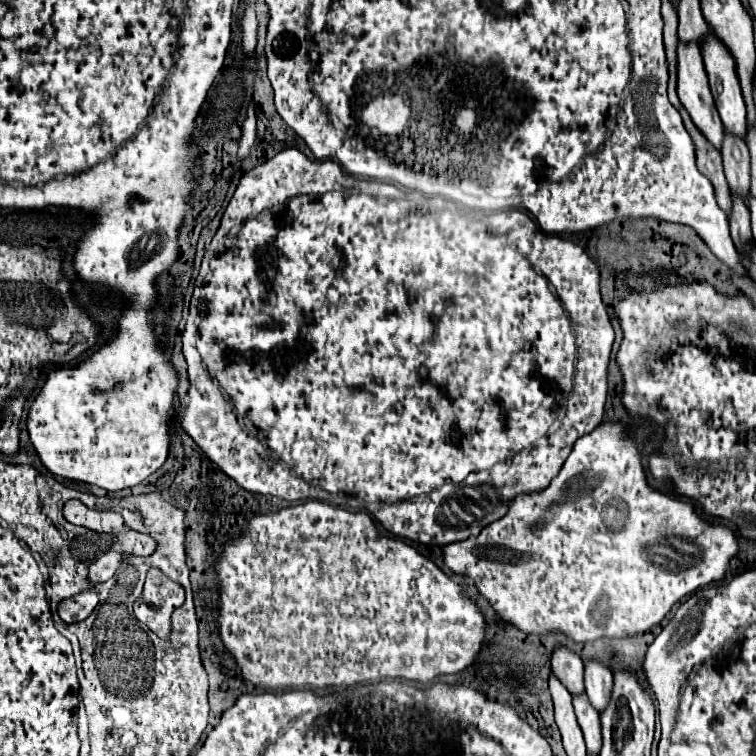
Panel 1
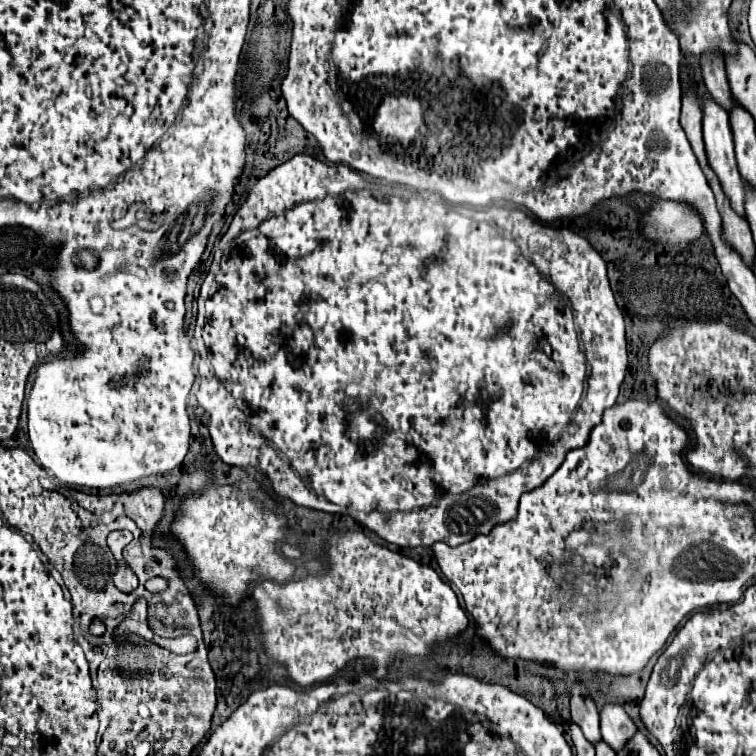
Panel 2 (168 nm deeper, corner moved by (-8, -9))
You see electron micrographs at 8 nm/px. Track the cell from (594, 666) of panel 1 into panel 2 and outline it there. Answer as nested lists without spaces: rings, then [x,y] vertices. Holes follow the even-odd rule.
[[[605,704],[605,708],[601,710],[601,734],[603,734],[603,740],[615,752],[619,752],[627,744],[627,738],[631,738],[631,734],[635,732],[637,732],[637,726],[627,716],[623,706]]]

